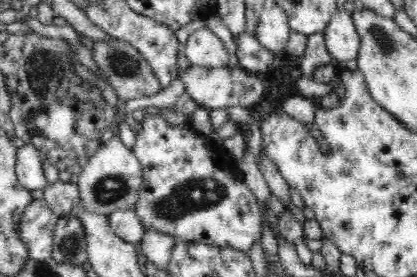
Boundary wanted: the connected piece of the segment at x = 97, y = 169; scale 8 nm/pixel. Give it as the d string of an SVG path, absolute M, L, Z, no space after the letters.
M119 134L113 136L97 149L78 175L76 184L81 193L81 206L89 212L108 215L115 210L135 207L145 185L143 169L133 150L121 142Z

